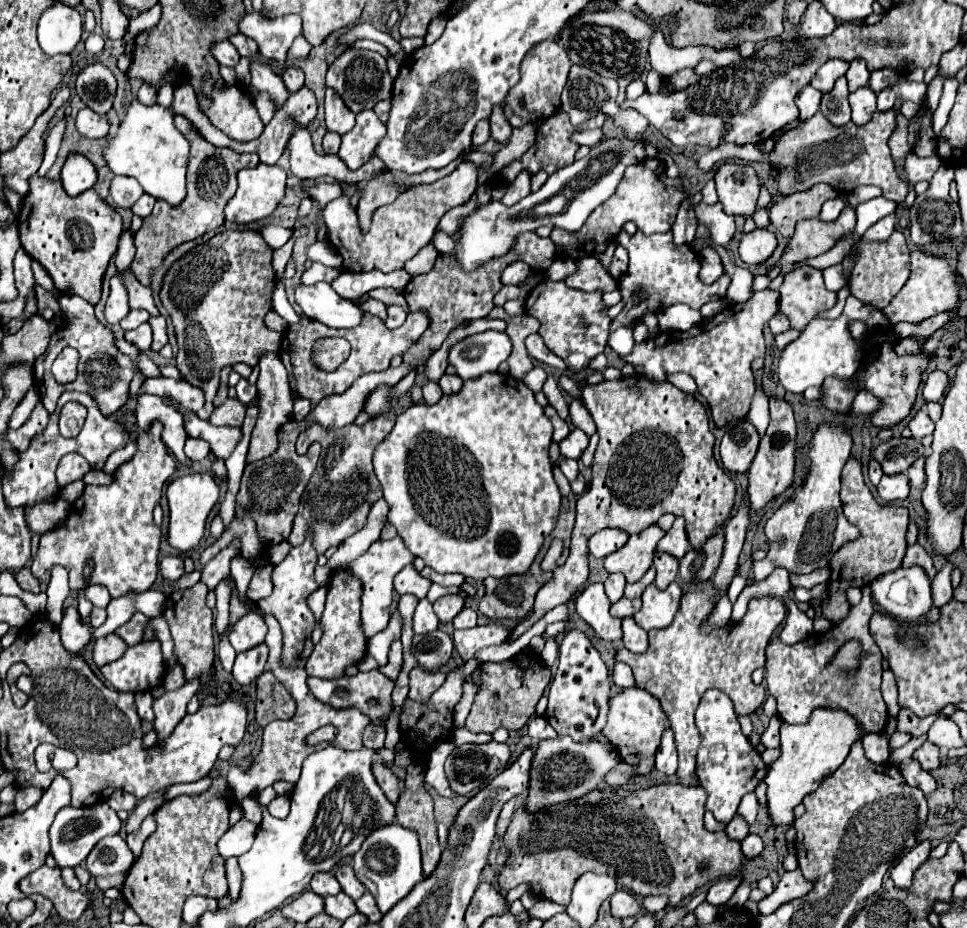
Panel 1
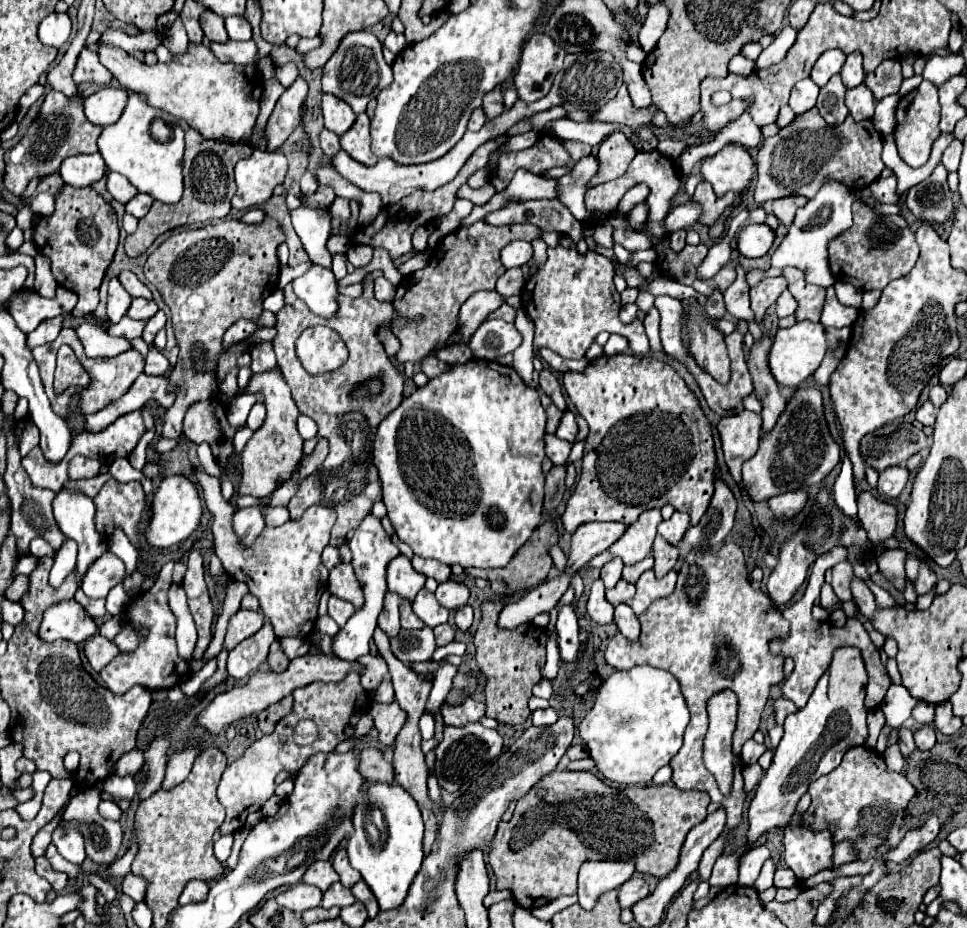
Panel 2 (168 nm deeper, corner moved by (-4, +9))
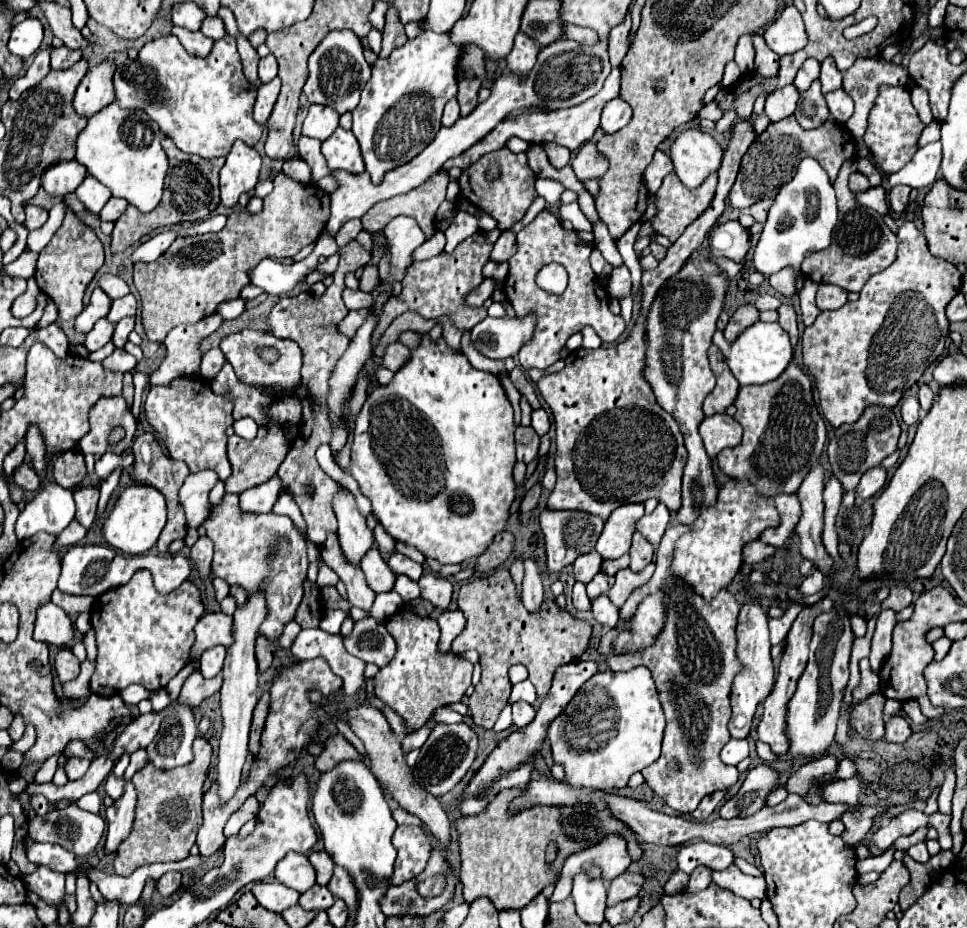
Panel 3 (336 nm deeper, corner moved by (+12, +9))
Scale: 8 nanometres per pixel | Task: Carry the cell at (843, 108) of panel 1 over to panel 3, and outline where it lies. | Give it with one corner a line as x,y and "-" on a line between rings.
816,79
808,91
804,91
798,99
798,107
794,111
794,117
804,129
816,129
820,127
828,117
828,107
824,101
824,95
820,91
820,81

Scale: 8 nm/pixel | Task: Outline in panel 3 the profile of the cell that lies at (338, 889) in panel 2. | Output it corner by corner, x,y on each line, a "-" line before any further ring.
314,885
312,889
308,889
306,893
300,895
300,901
298,901
306,911
322,911
322,909
328,909
332,907
334,903
334,895
326,889
326,887
320,887
320,885

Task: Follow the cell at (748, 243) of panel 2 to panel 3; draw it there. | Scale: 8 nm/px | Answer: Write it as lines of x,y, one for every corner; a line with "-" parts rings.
728,221
710,231
708,243
714,257
726,257
742,263
750,249
750,231
744,229
740,221

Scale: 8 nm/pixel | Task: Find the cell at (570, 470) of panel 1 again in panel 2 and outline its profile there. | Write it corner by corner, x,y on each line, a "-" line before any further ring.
546,433
544,435
544,451
546,451
546,457
554,463
554,465
564,465
564,461
568,459
570,455
570,443
566,443
564,439
558,439
556,435
550,435

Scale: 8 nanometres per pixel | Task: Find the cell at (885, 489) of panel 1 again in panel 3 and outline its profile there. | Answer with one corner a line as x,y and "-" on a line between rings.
874,467
874,469
868,469
868,471
862,475
856,491
858,491
858,497
870,499
870,497
874,497
878,491
882,491
884,485
886,485
886,469
884,469
884,467

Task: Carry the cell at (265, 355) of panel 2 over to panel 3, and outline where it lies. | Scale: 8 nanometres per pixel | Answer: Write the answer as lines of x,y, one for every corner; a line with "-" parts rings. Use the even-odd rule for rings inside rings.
244,329
240,333
228,335
222,339
220,349
224,351
228,363
234,367
238,379
248,385
280,385
288,395
292,393
292,387
300,383
300,369
302,369
302,351
300,345
294,343
292,339
278,339
274,335
264,335
262,331
250,331
-
264,347
276,347
278,349
278,359
276,363
264,363
260,359
260,349

